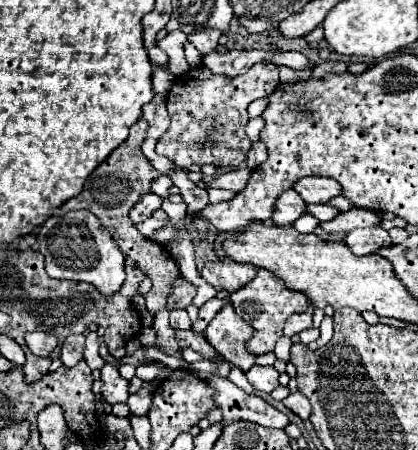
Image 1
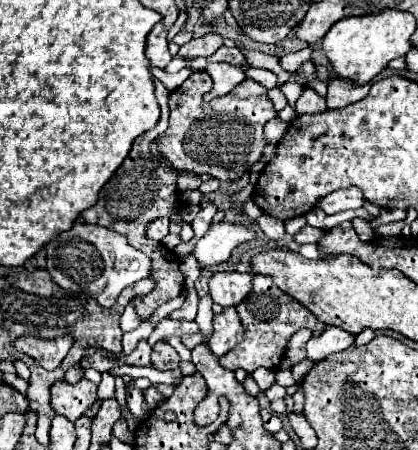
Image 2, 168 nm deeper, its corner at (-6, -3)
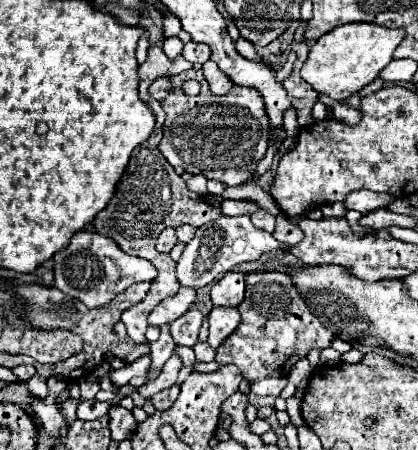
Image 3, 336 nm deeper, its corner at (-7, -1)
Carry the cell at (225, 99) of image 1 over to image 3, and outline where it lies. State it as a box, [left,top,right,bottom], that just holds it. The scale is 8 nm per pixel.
[158,71,268,185]

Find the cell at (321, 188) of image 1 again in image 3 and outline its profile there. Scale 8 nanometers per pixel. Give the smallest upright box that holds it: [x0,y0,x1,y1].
[344,189,394,213]

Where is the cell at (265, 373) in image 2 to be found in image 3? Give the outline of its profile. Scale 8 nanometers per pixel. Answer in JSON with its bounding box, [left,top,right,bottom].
[252,377,286,397]

